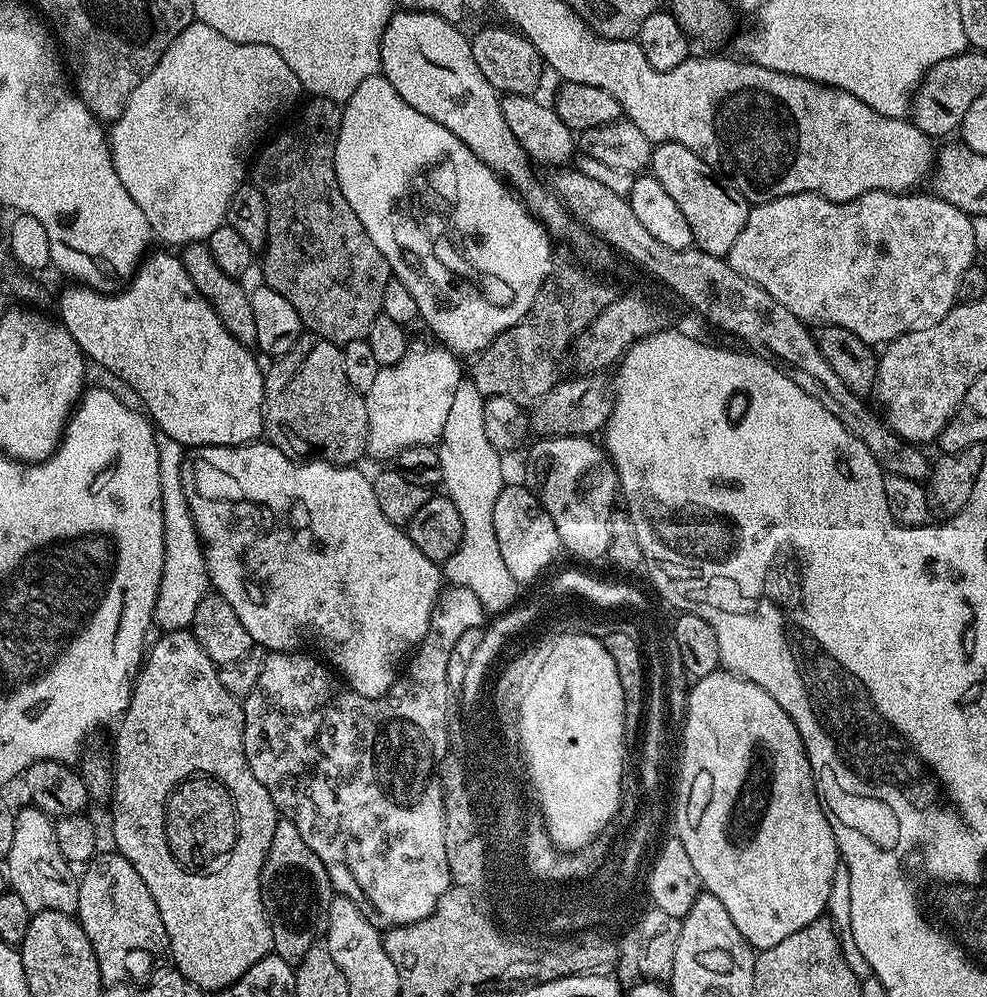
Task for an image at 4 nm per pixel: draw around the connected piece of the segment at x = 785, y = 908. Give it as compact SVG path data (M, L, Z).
M733 675L710 676L699 687L692 686L690 696L692 707L689 712L687 756L684 764L683 787L680 790L682 795L680 795L678 819L680 829L683 829L683 843L687 844L686 854L690 854L691 864L707 880L703 891L709 892L714 898L718 898L718 902L722 902L722 906L726 906L726 914L730 914L734 926L738 926L738 934L742 934L742 938L746 938L746 942L756 950L778 946L782 938L790 938L790 934L798 934L798 930L810 926L825 915L830 898L830 886L834 882L837 868L842 864L832 821L821 801L804 743L798 734L798 726L792 721L790 714L786 714L786 710L782 710L782 706L778 706L778 702L774 702L774 698L766 694L766 690L762 690L762 686L752 687L750 684L744 684L743 681L734 679Z

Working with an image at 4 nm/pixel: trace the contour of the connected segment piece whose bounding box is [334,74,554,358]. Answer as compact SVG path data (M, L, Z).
M383 74L366 78L366 82L362 82L362 86L358 86L358 90L354 90L354 94L343 105L334 166L338 186L342 186L342 194L346 194L346 202L350 202L350 210L354 210L354 214L358 214L358 222L366 226L366 234L370 234L370 242L374 242L374 246L382 250L386 262L392 268L393 277L400 280L406 286L406 290L410 290L410 294L414 294L414 302L418 302L420 319L426 322L426 326L430 326L437 341L445 349L460 358L475 357L483 352L486 346L490 346L490 342L494 342L498 334L510 330L510 326L517 324L530 310L530 306L534 306L534 298L538 298L538 290L542 290L546 278L554 267L552 261L554 240L548 229L536 219L523 199L497 176L495 170L483 164L463 142L454 138L454 134L446 130L446 126L438 126L438 122L426 118L426 114L418 114L414 106L402 102L398 90L390 86L390 82Z

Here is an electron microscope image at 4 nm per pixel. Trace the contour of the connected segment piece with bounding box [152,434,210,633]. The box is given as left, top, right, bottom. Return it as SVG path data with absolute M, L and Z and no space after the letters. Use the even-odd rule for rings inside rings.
M160 434L158 442L158 468L162 486L162 522L164 523L164 565L162 582L158 586L158 598L152 619L161 633L183 632L191 629L194 610L198 602L209 595L210 581L204 557L204 546L194 526L194 514L190 502L186 502L186 449L174 438ZM185 455L185 456L184 456Z

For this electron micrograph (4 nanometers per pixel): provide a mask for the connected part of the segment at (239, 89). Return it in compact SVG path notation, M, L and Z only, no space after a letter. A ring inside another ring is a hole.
M199 22L186 26L186 30L170 42L158 66L138 82L108 136L114 170L118 170L118 178L122 178L122 186L126 186L130 198L134 198L142 214L146 214L153 233L177 246L207 241L208 236L225 223L230 202L245 183L250 157L261 143L260 135L299 96L302 89L298 78L294 70L286 66L286 58L282 58L278 50L261 44L234 42Z

